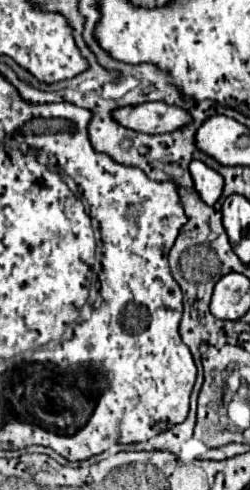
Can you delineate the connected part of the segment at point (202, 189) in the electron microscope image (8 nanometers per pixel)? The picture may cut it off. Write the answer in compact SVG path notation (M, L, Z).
M191 161L189 171L191 171L193 183L195 183L195 191L201 197L201 201L205 201L207 205L213 205L221 197L223 177L217 171L209 169L201 161Z

